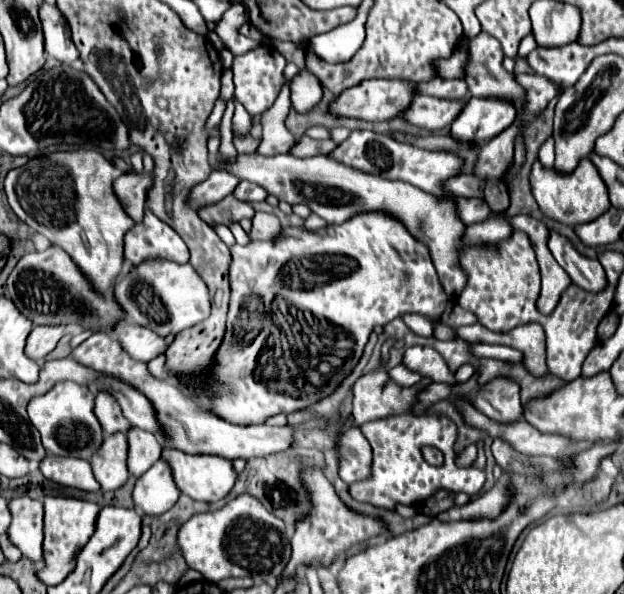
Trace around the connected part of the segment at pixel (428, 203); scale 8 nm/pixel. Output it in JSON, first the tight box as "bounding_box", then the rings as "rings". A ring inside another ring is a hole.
{"bounding_box":[219,154,471,298],"rings":[[[239,154],[233,162],[221,160],[219,166],[243,180],[257,182],[279,200],[285,200],[289,204],[307,204],[327,224],[343,224],[345,220],[361,212],[385,212],[387,216],[405,224],[405,228],[413,236],[417,236],[417,240],[427,244],[441,286],[445,288],[449,298],[457,298],[467,284],[467,272],[459,266],[459,258],[461,252],[471,246],[465,242],[467,226],[461,224],[461,218],[457,218],[457,208],[453,208],[453,200],[437,202],[433,200],[433,196],[429,196],[429,192],[421,192],[421,188],[413,188],[413,184],[365,174],[341,162],[335,162],[329,156],[297,158],[291,154],[279,154],[267,158],[259,154]]]}

